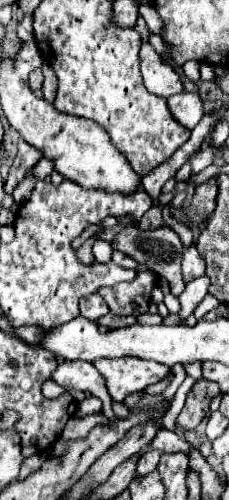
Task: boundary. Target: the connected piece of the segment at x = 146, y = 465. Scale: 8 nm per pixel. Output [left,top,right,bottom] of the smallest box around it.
[137,449,161,477]

